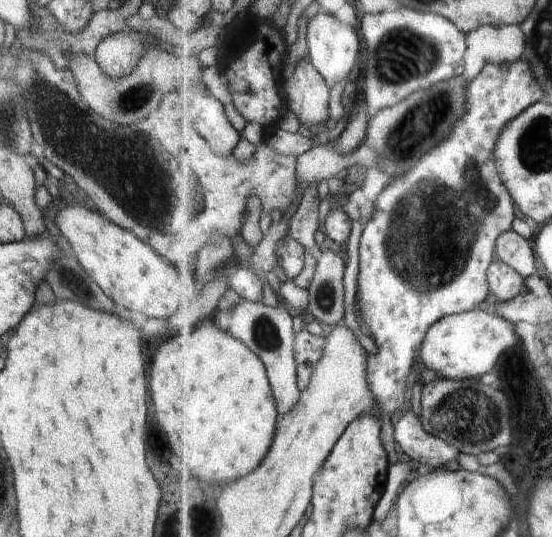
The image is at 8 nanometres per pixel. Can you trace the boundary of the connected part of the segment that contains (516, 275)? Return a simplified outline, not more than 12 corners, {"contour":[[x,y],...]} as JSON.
{"contour":[[493,262],[490,289],[509,303],[526,290],[525,278],[512,265]]}

